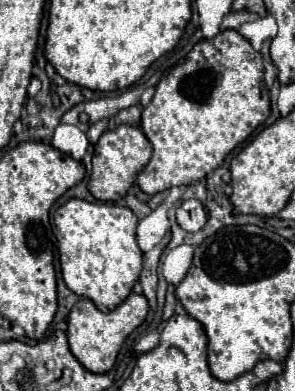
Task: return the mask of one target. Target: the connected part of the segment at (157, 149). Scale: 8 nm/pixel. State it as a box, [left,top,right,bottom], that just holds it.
[137,30,271,194]

